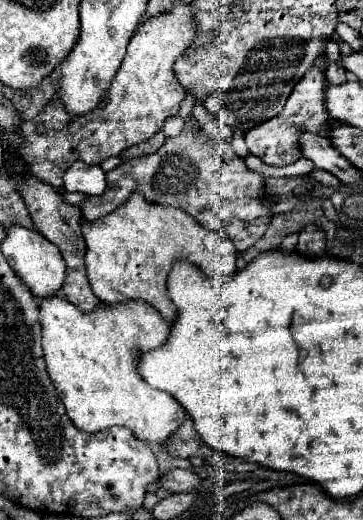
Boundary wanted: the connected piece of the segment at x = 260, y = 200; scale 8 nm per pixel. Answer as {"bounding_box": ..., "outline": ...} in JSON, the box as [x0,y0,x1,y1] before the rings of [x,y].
{"bounding_box":[79,124,271,252],"outline":[[[187,124],[177,138],[167,138],[155,154],[125,160],[119,168],[107,172],[105,194],[85,198],[79,208],[87,222],[95,222],[125,204],[131,192],[139,192],[147,202],[181,208],[203,228],[223,232],[239,252],[245,252],[265,234],[271,220],[271,204],[263,198],[263,188],[263,178],[251,172],[231,146],[213,142],[203,130],[193,132]]]}

